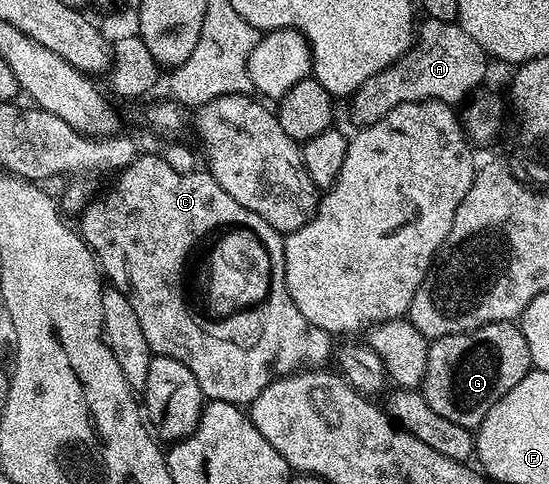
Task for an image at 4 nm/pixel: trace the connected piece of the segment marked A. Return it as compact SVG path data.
M425 18L419 24L418 38L412 50L387 71L367 79L350 96L349 103L352 104L348 107L348 115L352 118L353 128L374 125L382 121L390 109L398 109L398 105L414 101L437 99L440 103L449 105L463 104L487 77L488 63L490 64L490 56L480 48L478 41L474 41L474 37L470 37L470 33L460 28L459 22L447 23Z

